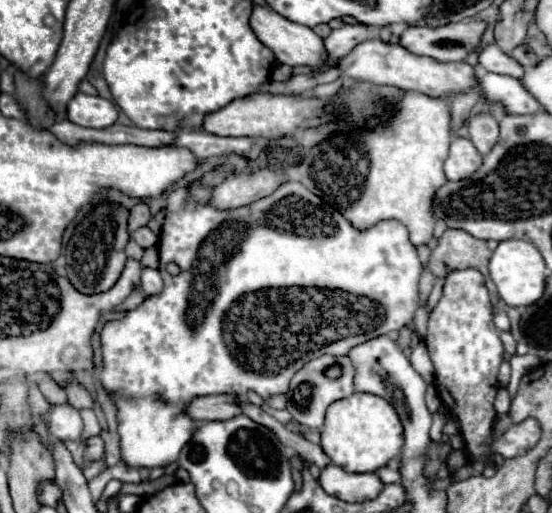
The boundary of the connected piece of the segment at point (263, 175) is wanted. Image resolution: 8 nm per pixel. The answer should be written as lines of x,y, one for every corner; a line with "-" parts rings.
269,169
241,171
237,175
229,175
221,185
213,189
209,205
219,211
245,207
267,197
285,181
287,181
287,175
277,175

